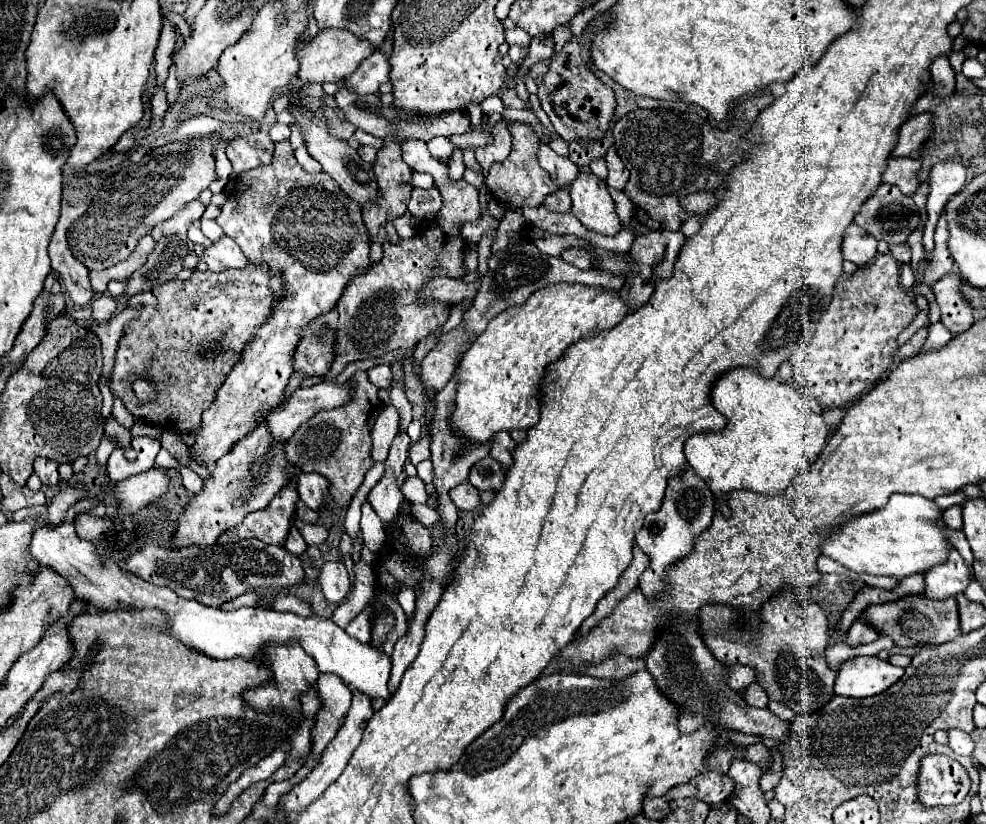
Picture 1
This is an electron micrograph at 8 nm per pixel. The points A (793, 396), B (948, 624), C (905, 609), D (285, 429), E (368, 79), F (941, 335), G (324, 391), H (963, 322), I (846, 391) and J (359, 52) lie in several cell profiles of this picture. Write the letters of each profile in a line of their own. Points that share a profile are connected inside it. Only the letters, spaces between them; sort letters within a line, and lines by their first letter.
A
B C
D G
E
F
H
I
J

